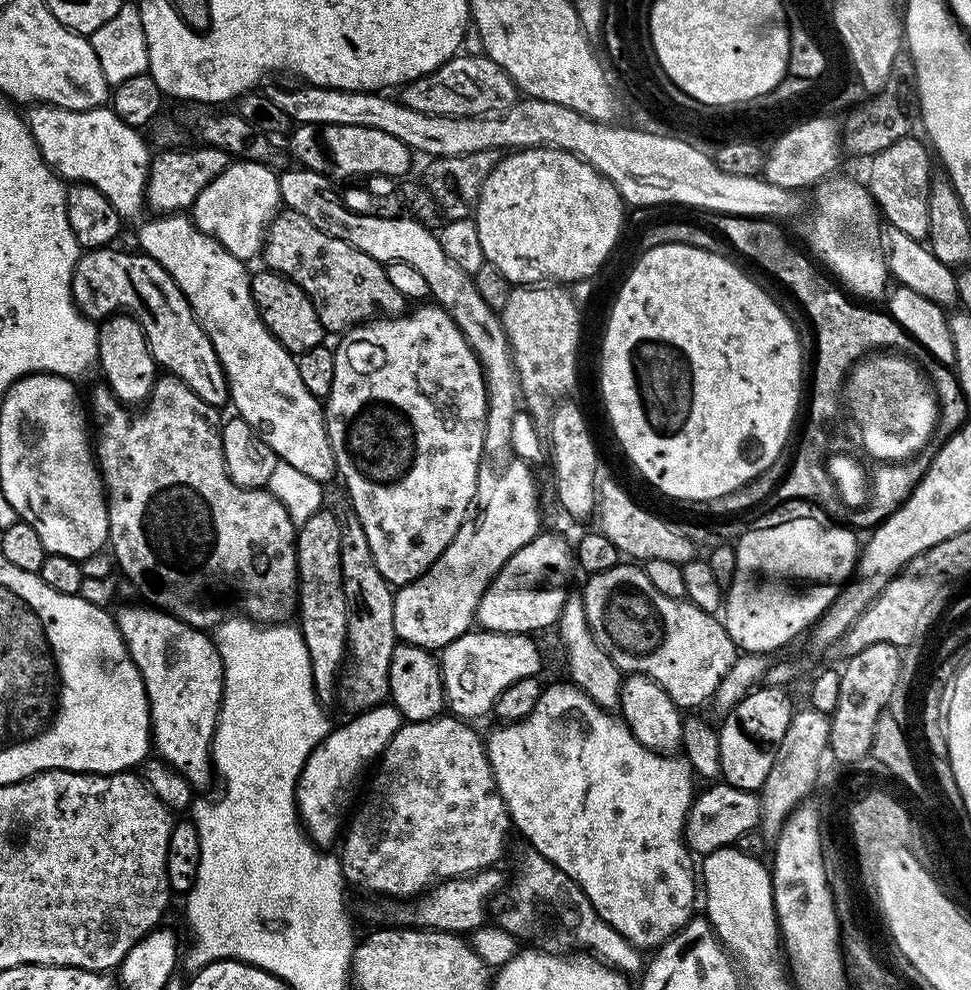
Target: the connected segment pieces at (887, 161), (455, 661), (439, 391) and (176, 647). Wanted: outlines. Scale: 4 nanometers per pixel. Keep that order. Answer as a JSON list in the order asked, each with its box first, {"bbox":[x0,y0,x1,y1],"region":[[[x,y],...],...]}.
[{"bbox":[866,135,934,242],"region":[[[915,135],[903,136],[898,142],[886,146],[878,155],[871,157],[868,168],[866,187],[876,202],[879,215],[889,221],[891,227],[902,234],[921,242],[927,241],[930,230],[930,202],[928,195],[931,190],[934,168],[930,148],[923,139],[915,140]]]},{"bbox":[438,630,540,721],"region":[[[469,630],[454,642],[439,649],[438,661],[441,674],[441,681],[444,683],[444,698],[446,708],[451,715],[463,718],[465,721],[475,721],[475,716],[484,716],[493,711],[496,706],[498,694],[506,690],[518,678],[530,678],[540,676],[540,648],[535,644],[531,635],[522,632],[485,632],[483,630]]]},{"bbox":[324,302,488,586],"region":[[[420,302],[415,305],[416,308],[412,313],[407,314],[388,314],[383,318],[373,318],[367,322],[361,322],[355,328],[348,329],[339,337],[340,340],[334,344],[334,378],[332,385],[329,386],[329,394],[326,397],[324,409],[324,425],[328,431],[330,438],[330,450],[334,452],[334,462],[336,463],[336,476],[341,480],[342,488],[347,493],[349,503],[352,504],[354,514],[358,516],[358,520],[362,524],[363,530],[366,532],[366,539],[370,544],[370,552],[373,554],[374,566],[378,568],[378,573],[385,579],[385,582],[391,586],[399,586],[408,584],[412,580],[416,580],[425,572],[431,564],[436,561],[442,554],[442,550],[446,550],[446,546],[450,546],[450,542],[454,538],[454,534],[458,534],[458,526],[462,526],[462,522],[468,517],[468,509],[472,506],[474,498],[474,490],[478,482],[478,470],[480,469],[480,460],[484,457],[484,439],[486,438],[486,414],[488,413],[488,391],[486,390],[486,382],[484,381],[484,368],[478,362],[478,358],[474,354],[474,350],[466,342],[466,338],[462,334],[462,330],[458,330],[458,326],[445,308],[440,307],[435,302]]]},{"bbox":[114,604,224,790],"region":[[[132,604],[120,613],[117,611],[114,619],[126,642],[126,650],[134,666],[138,666],[138,674],[142,674],[142,682],[146,686],[152,719],[152,747],[159,759],[165,760],[171,768],[177,768],[192,783],[193,789],[200,790],[214,780],[212,735],[224,697],[222,658],[216,649],[215,639],[207,631],[190,626],[155,606],[141,604]]]}]

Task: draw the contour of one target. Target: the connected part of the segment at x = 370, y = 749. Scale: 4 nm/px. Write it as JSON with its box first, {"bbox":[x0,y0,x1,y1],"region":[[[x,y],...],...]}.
{"bbox":[296,702,402,846],"region":[[[391,702],[365,708],[352,717],[353,720],[346,721],[341,728],[333,727],[327,738],[310,754],[310,758],[306,758],[300,781],[296,784],[296,812],[300,815],[308,839],[317,846],[332,846],[328,844],[335,840],[337,843],[346,820],[344,808],[353,807],[352,795],[356,792],[356,783],[364,767],[382,755],[384,747],[394,734],[398,734],[402,723],[400,712]]]}

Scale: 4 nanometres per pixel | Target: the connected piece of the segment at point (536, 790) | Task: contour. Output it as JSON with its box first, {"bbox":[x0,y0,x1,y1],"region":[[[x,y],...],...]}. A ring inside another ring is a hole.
{"bbox":[486,682,698,950],"region":[[[571,682],[565,684],[552,684],[543,689],[538,698],[538,706],[526,718],[501,723],[500,728],[493,730],[486,736],[488,761],[496,779],[496,790],[508,808],[508,818],[513,829],[516,828],[529,840],[531,851],[542,854],[562,874],[566,874],[590,898],[594,910],[607,924],[614,926],[622,938],[632,943],[637,950],[655,950],[672,937],[688,920],[693,919],[692,907],[696,904],[696,890],[698,894],[698,872],[692,869],[693,853],[684,842],[684,824],[688,820],[688,812],[692,808],[694,791],[692,780],[694,773],[691,765],[679,755],[661,754],[654,749],[648,749],[634,736],[624,721],[615,716],[611,711],[599,708],[585,692]]]}

